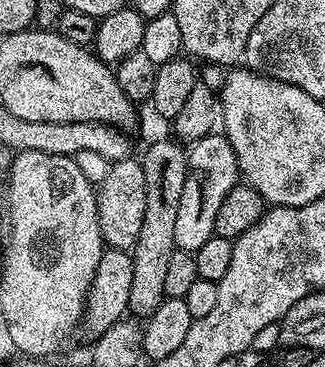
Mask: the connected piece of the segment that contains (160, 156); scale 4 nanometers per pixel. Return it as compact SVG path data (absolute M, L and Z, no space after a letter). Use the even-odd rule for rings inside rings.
M172 137L167 138L154 140L142 156L146 173L146 214L142 217L142 230L138 232L138 241L130 248L134 281L130 284L128 310L136 317L152 315L154 309L158 309L158 305L165 299L163 290L166 269L171 255L178 250L174 241L174 224L178 217L182 185L186 183L188 153L183 142Z

